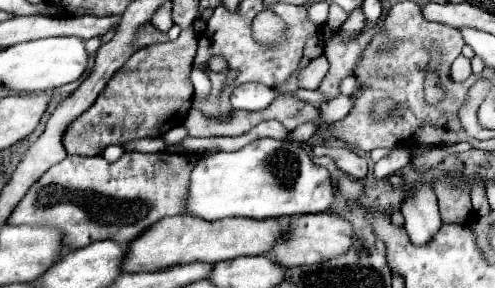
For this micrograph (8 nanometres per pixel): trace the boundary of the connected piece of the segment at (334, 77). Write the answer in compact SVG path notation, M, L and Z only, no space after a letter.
M380 20L378 26L370 28L366 34L358 36L358 38L350 38L350 40L340 40L340 38L332 38L326 42L324 46L324 54L330 62L330 70L328 74L324 76L322 84L318 86L318 92L322 92L328 100L330 98L336 98L340 92L338 92L338 82L346 76L352 76L352 70L354 70L354 64L356 64L356 58L360 56L360 52L366 48L366 44L370 42L370 38L382 30L384 22Z

